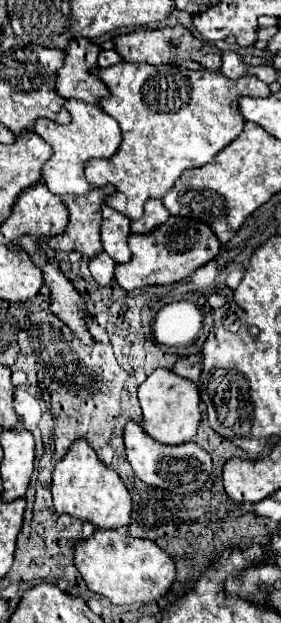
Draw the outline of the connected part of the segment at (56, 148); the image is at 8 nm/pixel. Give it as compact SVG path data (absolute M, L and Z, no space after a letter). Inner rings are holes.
M67 99L65 109L71 115L69 125L57 125L51 119L37 119L33 123L35 133L43 137L53 149L51 159L47 159L43 165L41 179L49 187L49 191L57 195L67 195L67 193L87 195L91 191L91 185L87 183L85 173L83 173L85 161L91 157L113 157L113 153L121 145L121 129L117 121L109 117L99 105L91 105L91 103L77 101L77 99Z

